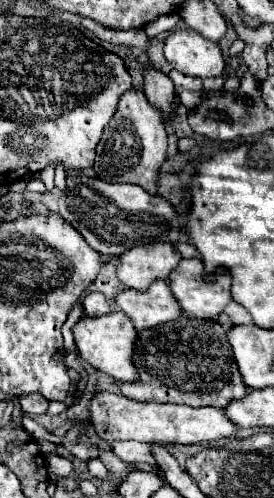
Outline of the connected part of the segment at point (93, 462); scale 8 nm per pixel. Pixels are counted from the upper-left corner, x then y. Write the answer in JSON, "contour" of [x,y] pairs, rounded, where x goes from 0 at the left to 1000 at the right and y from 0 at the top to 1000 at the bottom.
{"contour":[[[358,918],[343,922],[325,922],[318,930],[321,944],[343,958],[383,962],[398,956],[398,946]]]}

